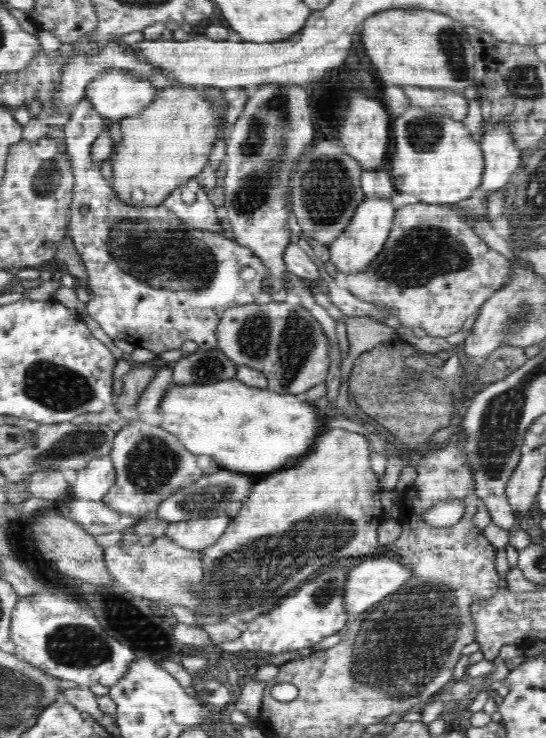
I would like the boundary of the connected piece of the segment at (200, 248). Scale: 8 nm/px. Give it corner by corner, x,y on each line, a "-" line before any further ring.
84,99
78,102
75,110
68,118
69,120
62,130
65,133
66,150
68,152
69,162
72,163
72,174
75,180
69,212
68,235
72,241
74,241
74,246
85,264
89,290
91,290
91,293
95,294
94,299
87,302
87,312
100,324
102,330
104,330
112,340
126,340
126,342
130,342
132,346
136,348
146,348
146,350
154,352
157,356
161,352
180,349
186,340
194,340
194,342
198,344
200,350
212,350
218,348
219,322
228,309
250,304
268,304
268,302
273,301
271,294
266,294
266,292
262,290
262,280
264,280
268,274
271,274
271,269
263,262
263,259
261,259
259,255
254,254
254,251
250,250
250,248
242,246
239,242
234,240
228,240
228,234
220,235
219,233
212,233
187,226
181,221
181,218
178,218
172,210
165,207
163,204
158,206
138,206
125,203
120,199
115,193
115,189
111,185
111,182
106,180
100,173
101,164
96,164
91,156
92,144
94,144
96,138
100,137
100,134
105,130
104,118
100,117
100,114
97,114
96,110
93,110
93,107

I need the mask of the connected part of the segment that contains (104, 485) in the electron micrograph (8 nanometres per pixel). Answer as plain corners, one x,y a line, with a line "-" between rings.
109,455
94,458
79,471
70,494
78,499
102,501
116,482
114,463

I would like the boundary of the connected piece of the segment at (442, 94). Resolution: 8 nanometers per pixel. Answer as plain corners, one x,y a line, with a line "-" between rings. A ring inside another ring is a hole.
412,86
406,90
411,105
420,106
431,114
455,119
457,122
466,120
468,100
464,94
446,91
444,89
426,90

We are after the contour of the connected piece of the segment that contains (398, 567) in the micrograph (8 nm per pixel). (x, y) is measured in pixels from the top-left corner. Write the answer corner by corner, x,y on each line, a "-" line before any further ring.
386,556
368,558
346,575
342,598
346,613
352,618
361,615
382,598
396,593
410,578
408,567

